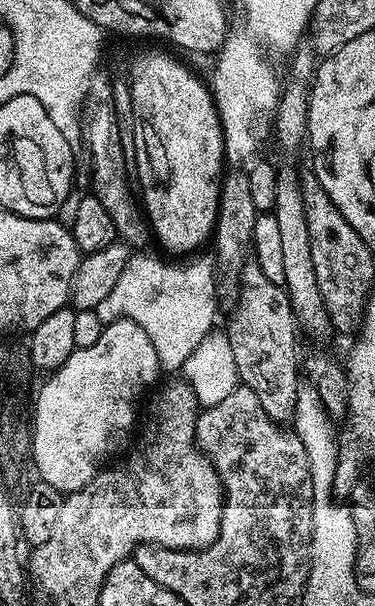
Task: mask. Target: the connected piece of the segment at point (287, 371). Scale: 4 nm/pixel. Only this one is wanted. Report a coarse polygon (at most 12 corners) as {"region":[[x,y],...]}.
{"region":[[249,262],[225,335],[238,383],[290,421],[301,364],[284,285]]}

